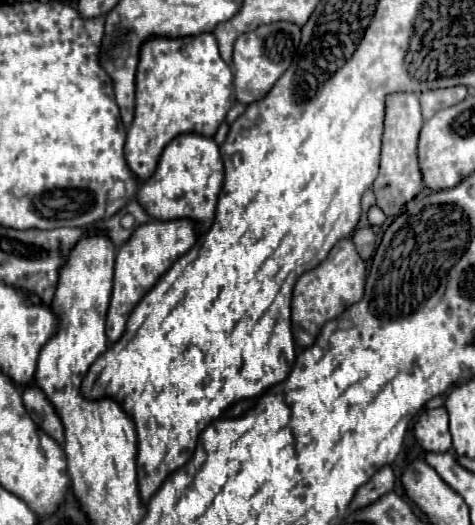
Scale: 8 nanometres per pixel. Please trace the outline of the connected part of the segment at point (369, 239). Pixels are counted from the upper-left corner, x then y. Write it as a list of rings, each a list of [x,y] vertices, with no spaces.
[[[365,227],[365,229],[357,229],[353,233],[353,243],[357,247],[357,253],[363,257],[363,259],[369,259],[373,253],[375,253],[375,235],[371,231],[371,227]]]

